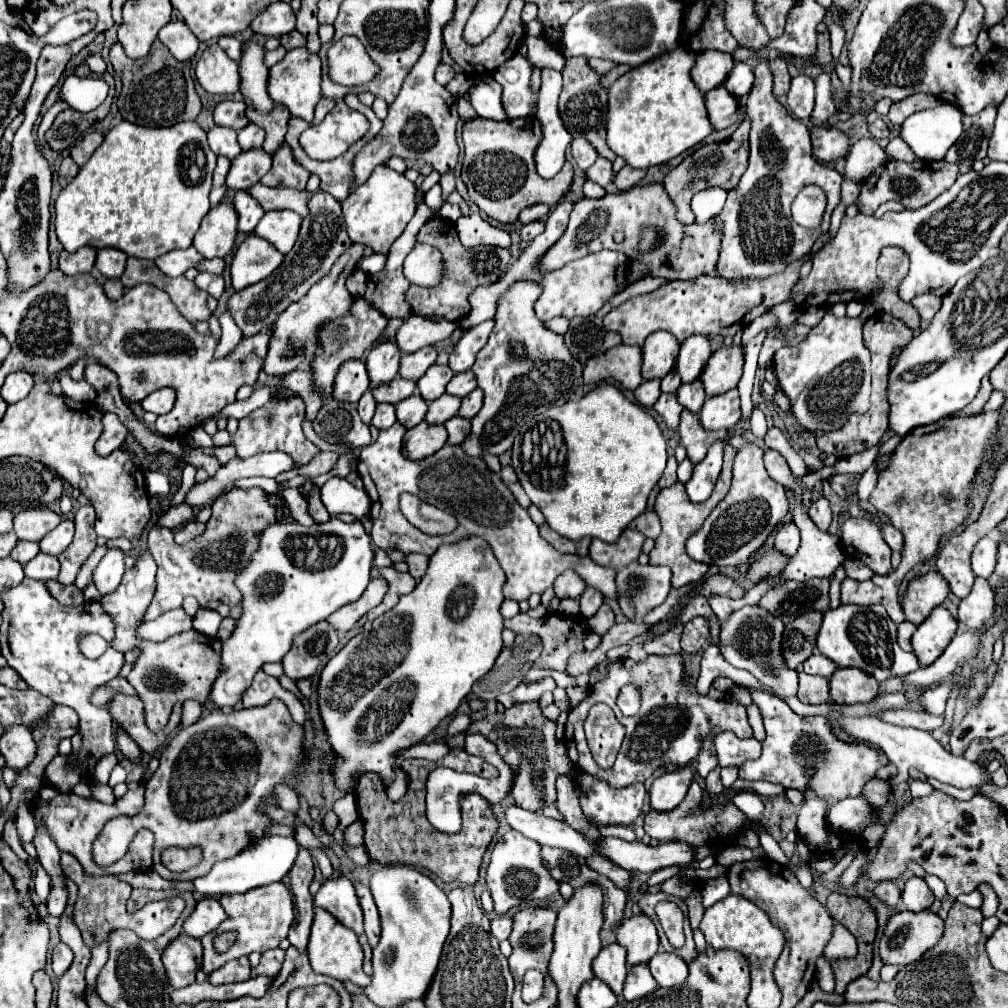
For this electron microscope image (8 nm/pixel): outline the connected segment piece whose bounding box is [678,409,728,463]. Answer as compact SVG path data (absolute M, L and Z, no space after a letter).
M684 409L682 417L680 417L678 433L680 433L680 443L688 451L688 459L692 463L700 463L706 457L710 445L716 443L720 437L724 439L728 431L708 431L702 427L696 413Z

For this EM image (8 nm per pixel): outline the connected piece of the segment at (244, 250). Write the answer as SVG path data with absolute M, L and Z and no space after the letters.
M250 235L244 239L234 253L232 265L230 265L230 275L232 275L232 287L236 291L254 285L268 275L272 275L280 263L284 261L284 255L270 245L266 239L258 235Z

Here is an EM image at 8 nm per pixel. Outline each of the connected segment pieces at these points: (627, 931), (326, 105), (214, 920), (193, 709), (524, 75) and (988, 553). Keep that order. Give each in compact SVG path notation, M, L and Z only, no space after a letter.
M644 913L624 917L616 929L616 941L626 947L628 965L646 965L660 947L656 927Z
M322 99L318 105L316 105L316 113L314 113L314 121L312 123L320 123L324 119L324 115L336 105L334 99Z
M202 897L198 899L194 911L184 921L184 933L192 937L204 937L204 933L214 931L222 921L226 913L218 901L218 897Z
M186 701L184 711L182 711L182 727L188 727L188 725L196 723L200 715L202 715L202 707L196 701Z
M514 55L494 71L496 81L502 85L502 107L508 119L528 117L538 107L538 91L530 83L530 65L522 55Z
M984 537L972 551L972 571L978 577L988 579L996 567L996 549L998 543L992 537Z

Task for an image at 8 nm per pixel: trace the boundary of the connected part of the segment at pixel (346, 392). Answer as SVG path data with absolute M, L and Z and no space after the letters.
M348 359L342 363L334 381L334 399L356 403L362 393L370 387L370 377L366 373L364 361Z

